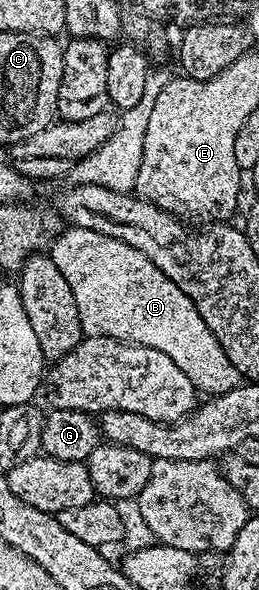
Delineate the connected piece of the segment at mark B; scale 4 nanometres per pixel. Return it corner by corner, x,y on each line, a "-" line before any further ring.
65,227
61,234
54,236
51,241
51,248
48,250
50,259
59,267
63,279
71,286
71,292
75,294
75,307
79,307
79,323
82,334
86,337
110,337
116,341
123,341
126,345
142,345
151,347
155,351
163,351
174,361
175,367
191,379
191,383
202,394
216,395
226,393
242,384
243,378
235,363
227,359
223,347
219,347
219,339
211,335
211,327
203,323
203,315
195,311
195,303
171,283
135,247
123,243
119,239
111,239
107,235
99,235
99,231
87,231
86,229
75,229

